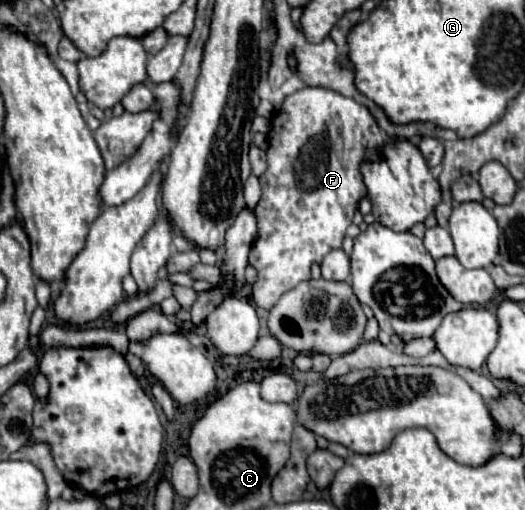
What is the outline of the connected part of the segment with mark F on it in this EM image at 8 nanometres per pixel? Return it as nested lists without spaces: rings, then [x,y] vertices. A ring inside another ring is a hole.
[[[303,87],[293,95],[285,97],[283,107],[271,119],[267,151],[269,167],[265,175],[259,177],[263,189],[261,199],[255,207],[255,215],[259,219],[259,233],[249,253],[249,263],[259,273],[257,281],[253,283],[253,301],[257,307],[269,311],[283,293],[291,291],[299,281],[311,279],[311,263],[321,263],[321,259],[331,249],[341,247],[357,203],[367,195],[359,165],[361,161],[375,161],[381,145],[381,129],[377,127],[367,107],[359,105],[357,101],[323,87]]]

